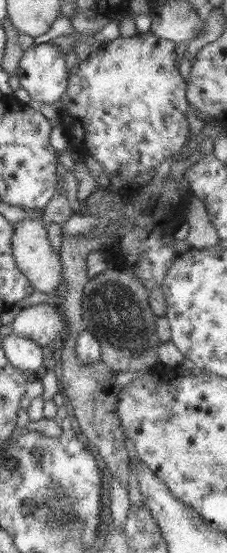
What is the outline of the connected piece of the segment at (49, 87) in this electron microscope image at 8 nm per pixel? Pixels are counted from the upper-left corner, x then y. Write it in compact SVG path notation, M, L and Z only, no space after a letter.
M49 43L30 45L19 62L20 85L35 104L54 104L66 93L70 71L64 54Z

